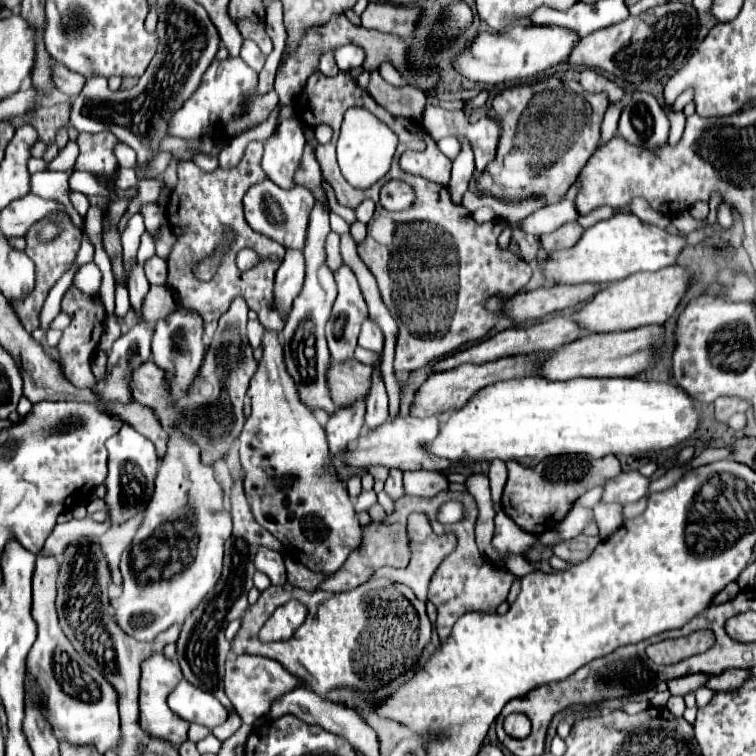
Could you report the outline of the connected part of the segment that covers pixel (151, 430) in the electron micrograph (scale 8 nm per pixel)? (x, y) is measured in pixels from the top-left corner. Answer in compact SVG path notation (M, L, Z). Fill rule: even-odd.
M130 403L126 407L108 407L110 413L118 413L124 421L132 423L136 427L136 431L140 431L144 437L148 437L158 451L158 457L162 459L166 455L168 449L168 433L164 431L164 427L160 427L154 411L150 407L144 407L140 403Z

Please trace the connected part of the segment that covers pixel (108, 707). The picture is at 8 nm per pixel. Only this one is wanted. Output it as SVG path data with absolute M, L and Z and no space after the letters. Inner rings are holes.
M36 553L36 565L32 575L32 619L38 627L38 639L34 641L26 669L34 675L36 683L46 697L46 713L52 723L54 735L62 741L66 739L72 745L94 745L102 755L108 749L120 745L120 717L118 717L118 693L116 689L90 667L72 647L58 625L56 617L56 575L58 563L52 555Z

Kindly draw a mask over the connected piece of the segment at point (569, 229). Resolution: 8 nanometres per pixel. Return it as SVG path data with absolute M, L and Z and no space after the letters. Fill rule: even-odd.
M568 223L568 225L558 227L558 229L552 231L552 233L540 235L540 241L542 241L542 247L544 247L546 251L566 249L566 247L576 245L576 241L580 239L582 231L584 231L584 229L582 229L578 223Z

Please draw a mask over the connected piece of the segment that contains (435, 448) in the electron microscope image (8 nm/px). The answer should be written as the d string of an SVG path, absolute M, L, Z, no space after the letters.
M516 377L498 381L490 387L480 389L468 399L468 403L452 411L442 423L436 439L424 443L426 451L450 459L458 465L490 463L494 459L518 461L524 467L536 467L544 457L564 453L584 453L594 459L604 455L636 455L648 451L660 451L690 439L700 425L700 415L694 411L690 397L674 385L640 381L640 379L570 379L570 381L548 381L540 377Z

